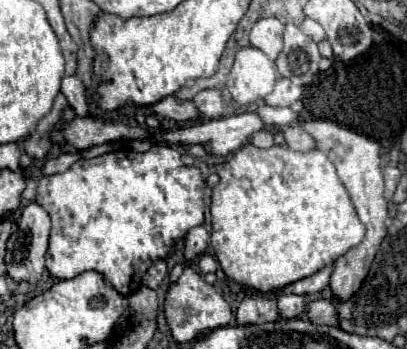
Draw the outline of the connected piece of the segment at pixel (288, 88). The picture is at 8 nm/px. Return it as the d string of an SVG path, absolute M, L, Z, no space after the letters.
M280 77L276 81L276 87L270 95L266 95L264 99L260 99L261 103L272 107L290 107L292 103L296 103L298 99L302 99L302 87L294 85L290 79Z

